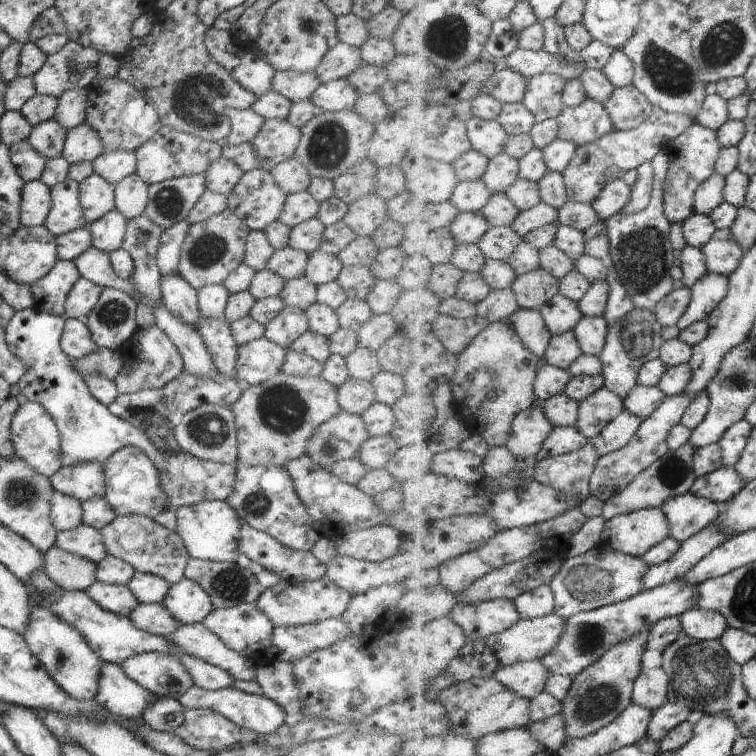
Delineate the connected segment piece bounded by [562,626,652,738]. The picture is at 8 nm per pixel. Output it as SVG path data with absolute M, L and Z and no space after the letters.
M648 626L638 636L632 636L630 640L620 642L575 678L575 686L564 698L562 710L568 722L570 738L586 738L596 734L610 722L614 722L628 706L634 703L632 696L634 696L636 680L642 674L644 667L642 662L646 648L650 644L650 634L652 634L652 628Z

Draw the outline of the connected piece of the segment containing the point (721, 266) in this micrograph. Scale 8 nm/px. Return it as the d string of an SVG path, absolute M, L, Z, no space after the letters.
M718 229L714 238L703 248L708 257L709 272L731 277L740 268L746 251L736 240L733 229Z

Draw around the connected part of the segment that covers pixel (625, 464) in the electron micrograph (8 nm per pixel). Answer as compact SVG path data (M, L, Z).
M684 393L667 397L667 401L650 418L644 421L639 433L636 434L628 446L618 452L601 457L591 480L592 494L596 498L604 500L604 502L616 498L616 494L624 492L635 481L635 478L638 478L646 469L650 469L652 465L655 465L660 458L664 458L672 450L670 444L668 444L672 430L683 422L688 406L696 398L697 396L688 396L688 394Z

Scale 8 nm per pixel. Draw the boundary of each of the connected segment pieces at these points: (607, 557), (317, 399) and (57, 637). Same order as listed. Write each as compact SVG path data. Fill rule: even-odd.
M600 546L586 554L568 556L551 584L556 596L556 613L568 619L606 605L626 602L646 590L644 576L650 568L652 565L643 557L617 553Z
M280 371L274 378L246 386L240 398L228 408L234 413L238 438L238 460L246 466L280 466L306 455L308 442L316 428L326 424L342 410L338 406L338 387L323 378L302 378Z
M40 594L29 596L30 616L28 616L28 626L24 630L24 640L32 654L42 663L48 672L48 676L74 700L94 699L98 692L98 680L100 680L100 670L105 660L96 654L84 636L76 632L70 624L62 622L50 608L46 608L44 598Z

